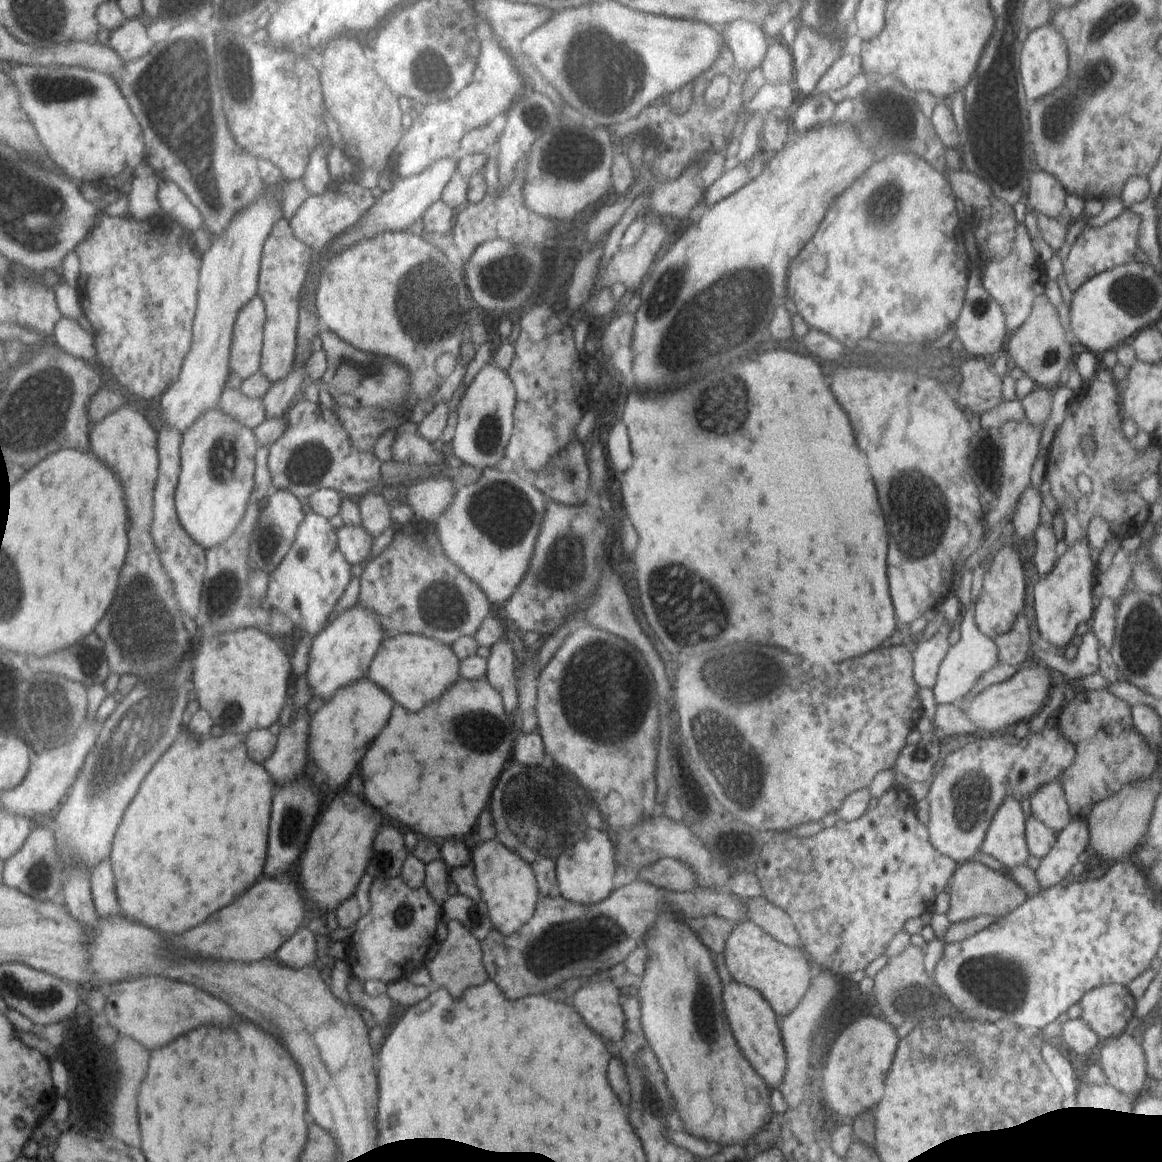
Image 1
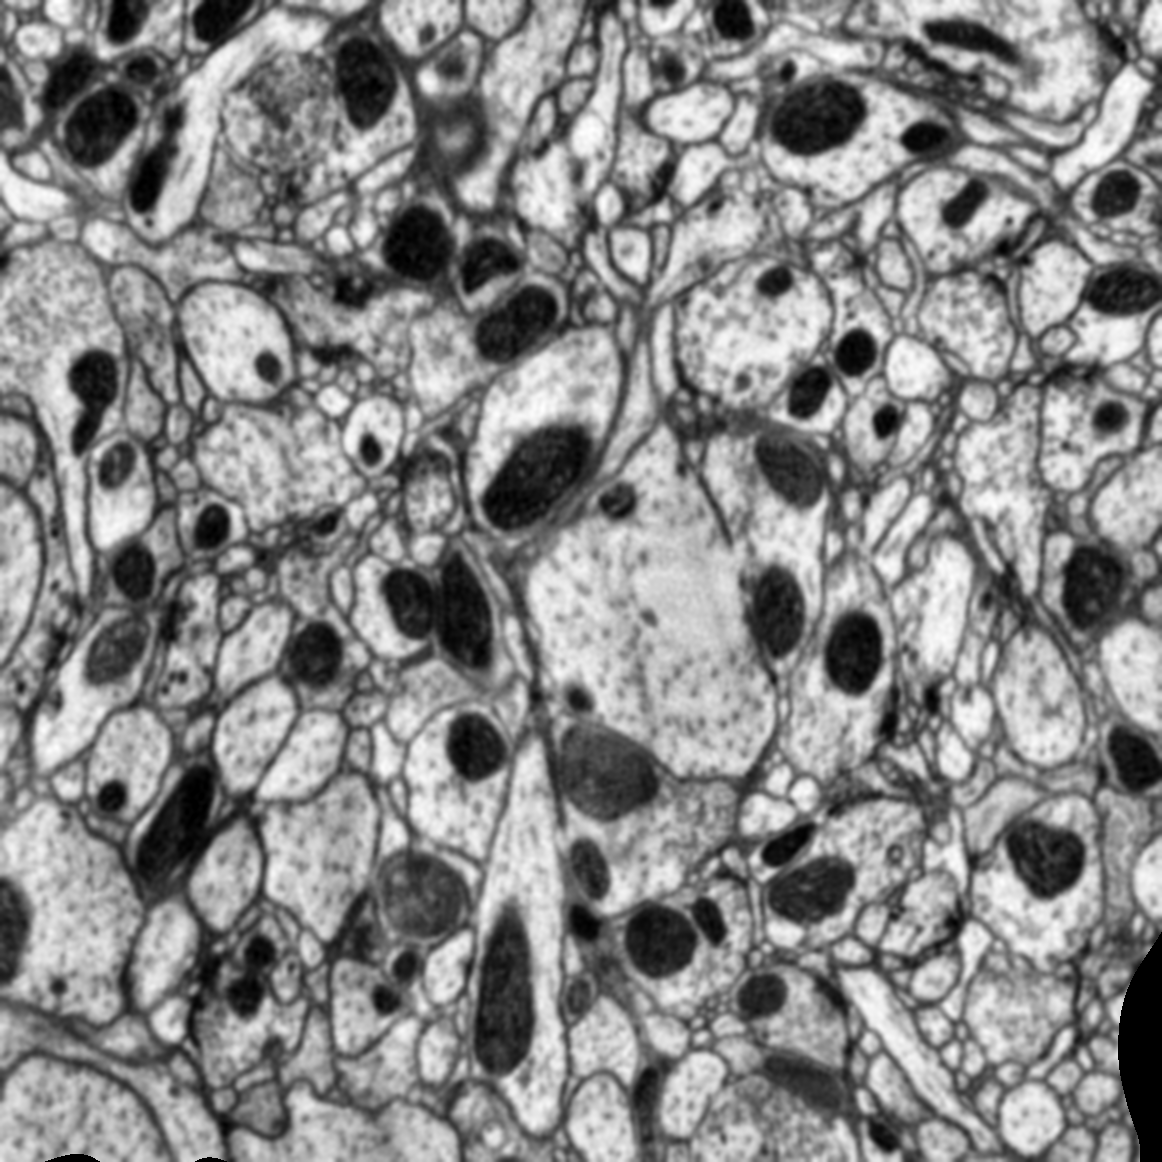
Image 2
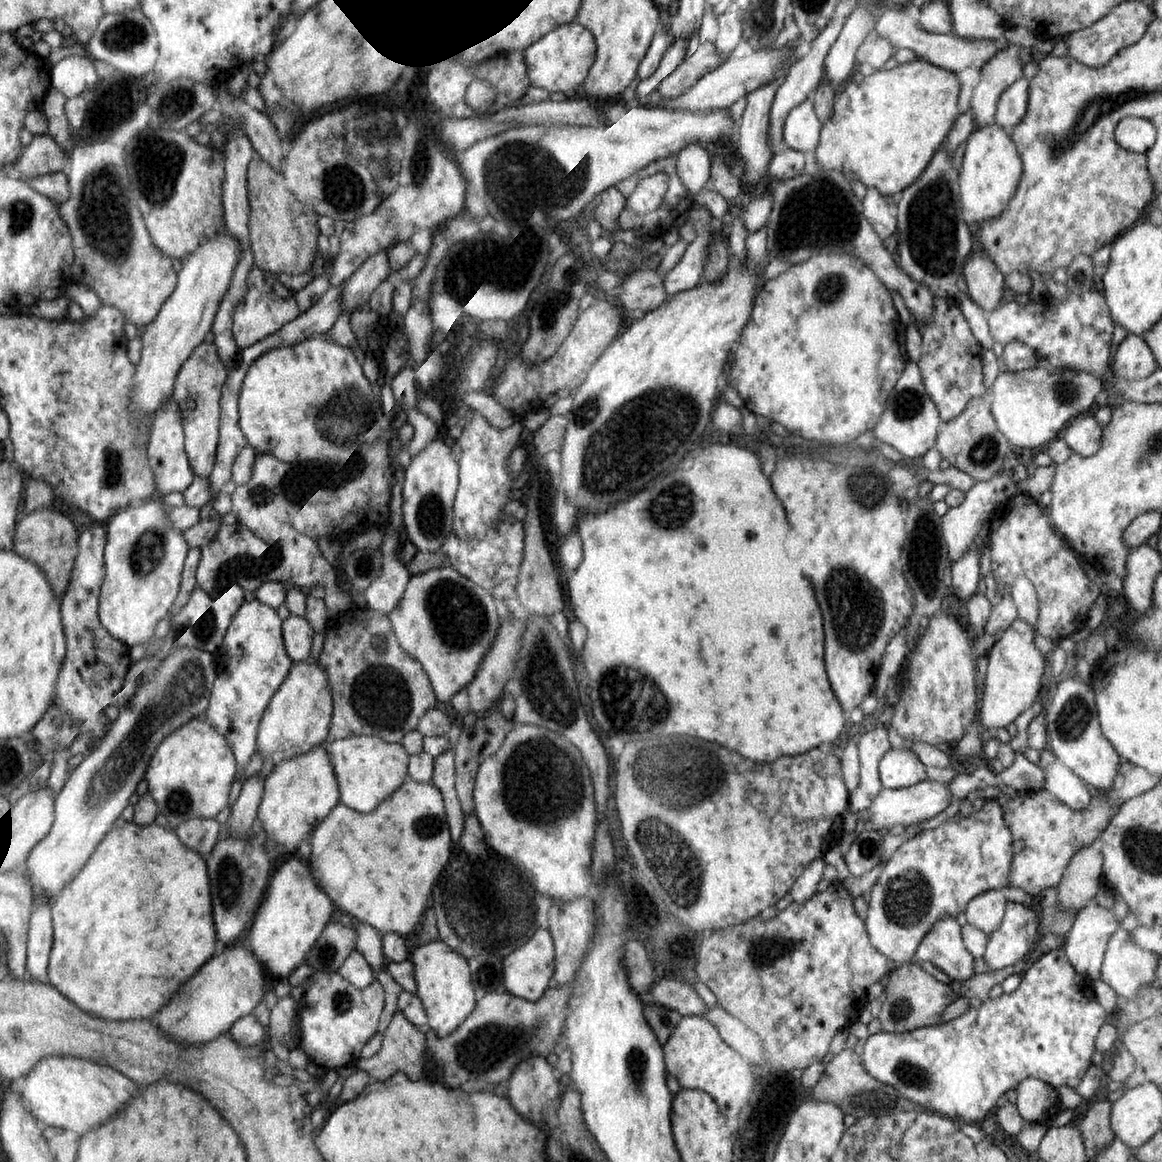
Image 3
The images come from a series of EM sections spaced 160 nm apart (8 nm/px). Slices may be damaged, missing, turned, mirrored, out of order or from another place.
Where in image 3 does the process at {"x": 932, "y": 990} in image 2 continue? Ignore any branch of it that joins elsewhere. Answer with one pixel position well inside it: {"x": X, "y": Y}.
{"x": 1085, "y": 944}

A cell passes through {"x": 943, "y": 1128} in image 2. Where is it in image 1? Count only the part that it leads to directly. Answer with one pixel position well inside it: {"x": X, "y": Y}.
{"x": 1123, "y": 1060}

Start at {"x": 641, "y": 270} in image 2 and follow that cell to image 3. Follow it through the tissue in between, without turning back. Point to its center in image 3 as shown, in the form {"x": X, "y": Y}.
{"x": 687, "y": 274}

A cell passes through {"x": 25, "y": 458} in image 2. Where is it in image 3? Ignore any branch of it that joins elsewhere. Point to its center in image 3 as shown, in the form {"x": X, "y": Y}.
{"x": 51, "y": 539}

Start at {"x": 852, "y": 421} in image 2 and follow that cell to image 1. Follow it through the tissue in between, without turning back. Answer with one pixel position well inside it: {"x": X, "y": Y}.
{"x": 1041, "y": 347}

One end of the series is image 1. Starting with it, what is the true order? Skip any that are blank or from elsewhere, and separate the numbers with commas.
1, 3, 2

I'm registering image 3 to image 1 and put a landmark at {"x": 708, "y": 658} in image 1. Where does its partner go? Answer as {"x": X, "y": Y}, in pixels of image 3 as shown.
{"x": 651, "y": 754}

